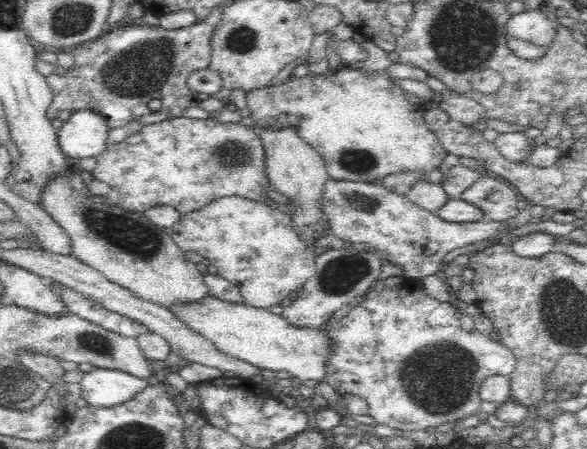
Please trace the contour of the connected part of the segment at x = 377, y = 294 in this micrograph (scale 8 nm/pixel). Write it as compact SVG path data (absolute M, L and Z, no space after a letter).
M393 276L375 281L371 286L366 297L361 304L353 307L346 316L337 322L332 322L326 326L328 336L332 340L332 353L326 364L326 374L324 381L332 386L335 391L348 392L355 396L360 396L369 405L368 415L375 420L375 424L386 424L397 430L426 430L427 428L441 426L448 422L454 422L459 418L465 419L473 416L480 411L482 402L480 388L488 376L499 375L510 377L516 369L516 356L504 344L501 344L492 334L481 334L477 331L467 331L460 325L460 308L455 307L449 301L435 300L427 296L422 287L421 279L409 277Z

